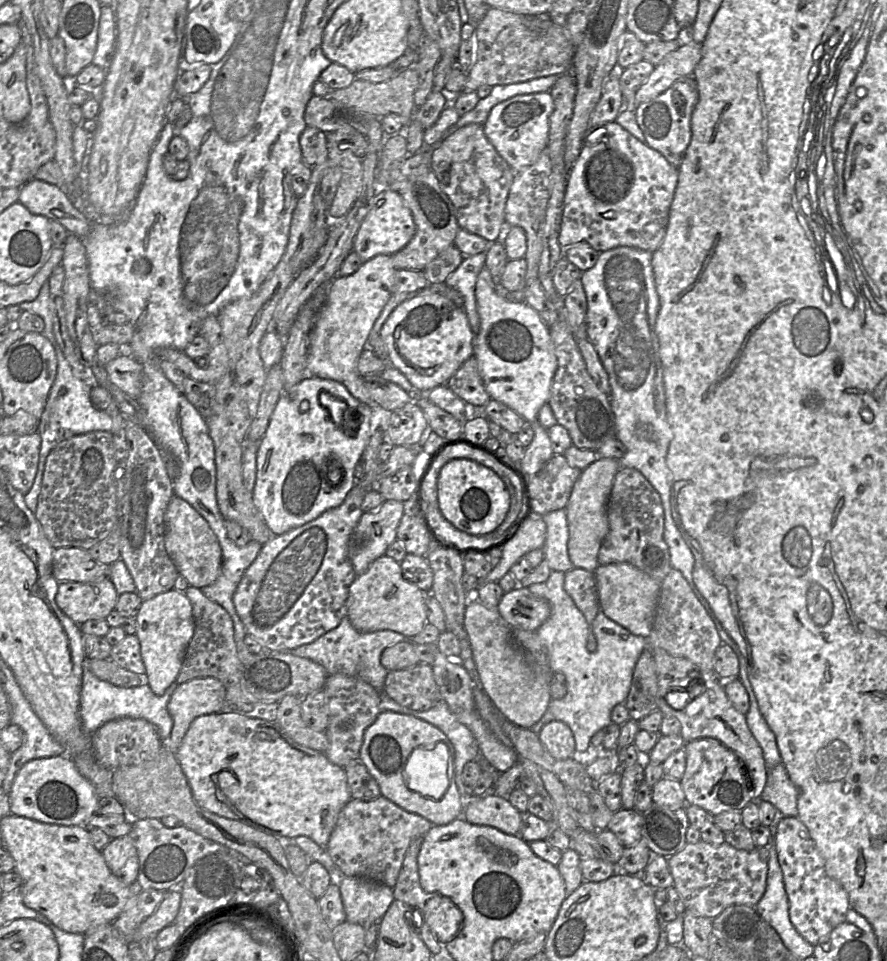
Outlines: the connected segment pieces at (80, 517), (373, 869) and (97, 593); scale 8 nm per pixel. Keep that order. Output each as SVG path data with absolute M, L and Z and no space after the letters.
M93 431L62 441L46 458L41 491L34 513L54 547L89 550L106 538L116 525L117 483L112 434Z
M382 795L372 801L351 799L340 811L326 850L343 876L359 877L393 888L413 839L424 837L433 824L407 812Z
M110 578L93 582L64 581L58 584L55 602L74 623L105 619L115 609L118 593Z

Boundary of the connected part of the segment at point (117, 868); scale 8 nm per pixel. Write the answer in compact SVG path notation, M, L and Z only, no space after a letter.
M129 835L111 839L101 851L110 871L126 885L135 885L139 871L139 857Z

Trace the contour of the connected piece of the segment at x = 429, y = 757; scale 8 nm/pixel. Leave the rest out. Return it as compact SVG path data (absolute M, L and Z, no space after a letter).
M439 742L432 749L415 748L404 768L407 787L420 795L438 800L449 786L449 749Z

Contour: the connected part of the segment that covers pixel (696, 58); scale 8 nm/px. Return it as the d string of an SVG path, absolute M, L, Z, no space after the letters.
M682 40L681 45L658 63L635 95L636 105L647 102L666 91L678 79L692 76L701 59L701 45Z

